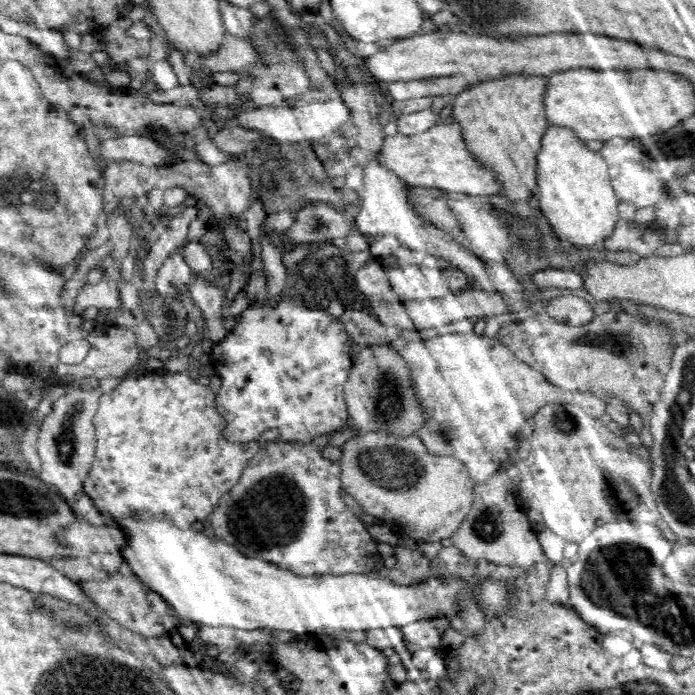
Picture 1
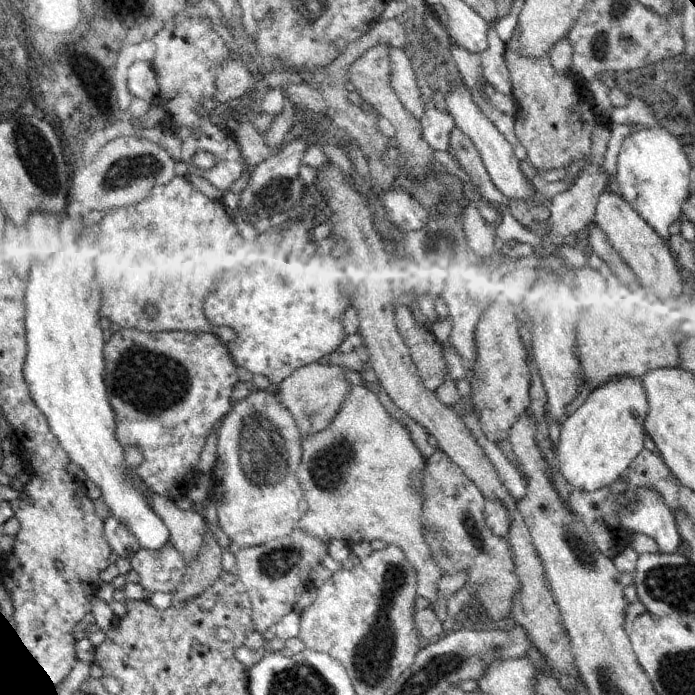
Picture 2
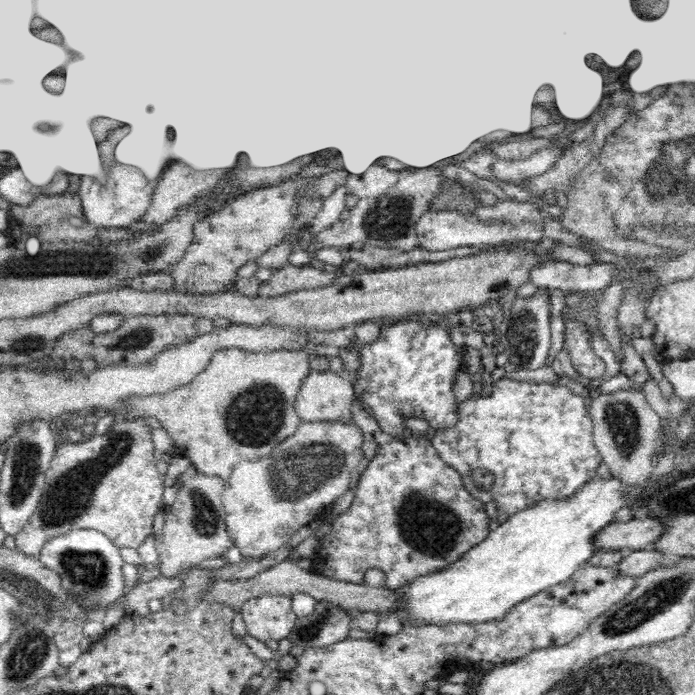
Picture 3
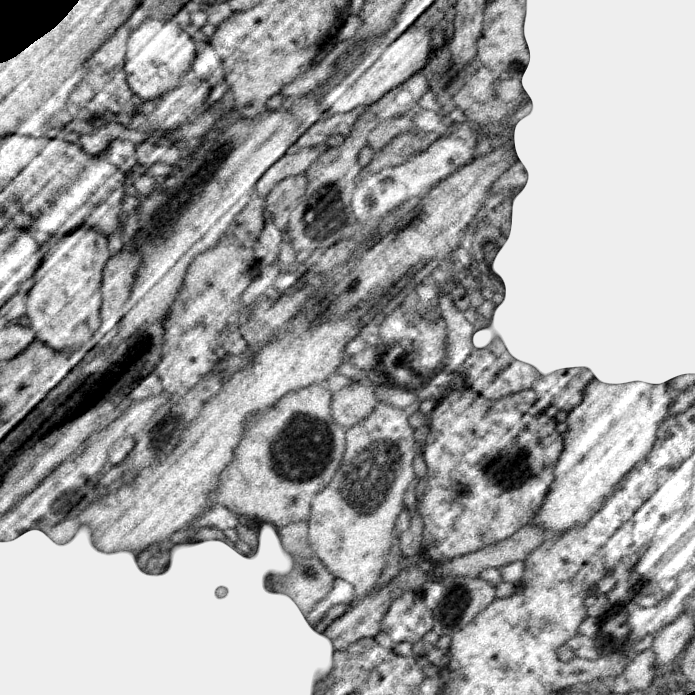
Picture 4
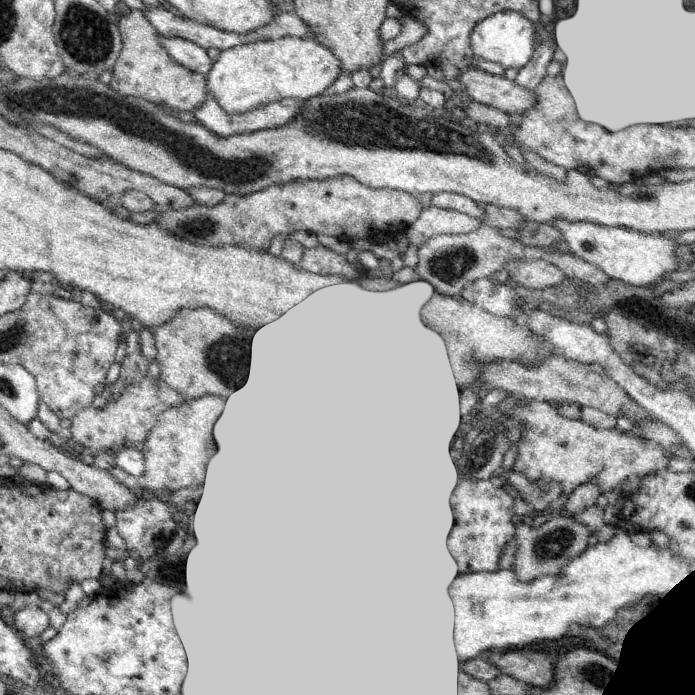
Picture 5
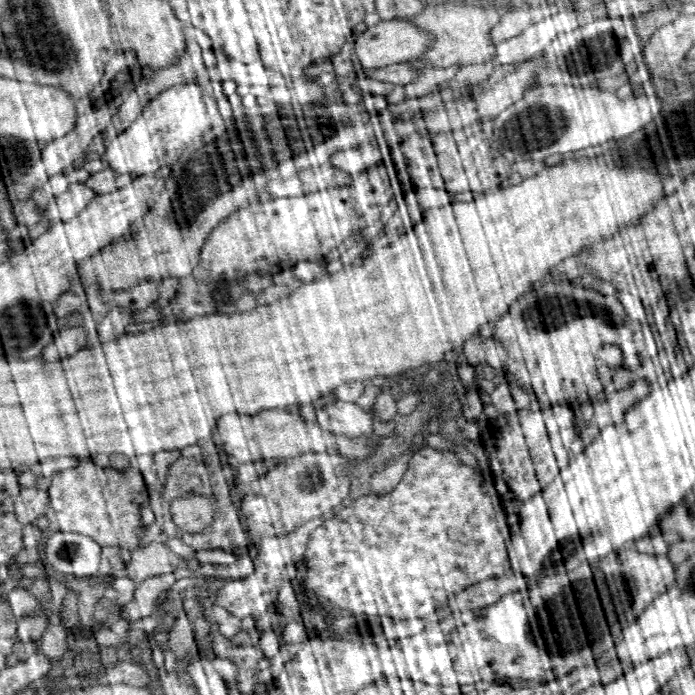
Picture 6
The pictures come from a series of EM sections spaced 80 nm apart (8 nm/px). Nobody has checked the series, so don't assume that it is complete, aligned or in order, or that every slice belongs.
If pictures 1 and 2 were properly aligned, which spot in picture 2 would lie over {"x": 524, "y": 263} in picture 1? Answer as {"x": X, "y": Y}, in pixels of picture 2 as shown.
{"x": 507, "y": 443}

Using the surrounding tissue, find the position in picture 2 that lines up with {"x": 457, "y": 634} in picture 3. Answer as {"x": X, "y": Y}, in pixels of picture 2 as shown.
{"x": 39, "y": 421}

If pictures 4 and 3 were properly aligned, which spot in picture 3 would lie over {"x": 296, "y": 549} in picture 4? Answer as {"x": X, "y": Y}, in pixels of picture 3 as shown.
{"x": 205, "y": 499}

